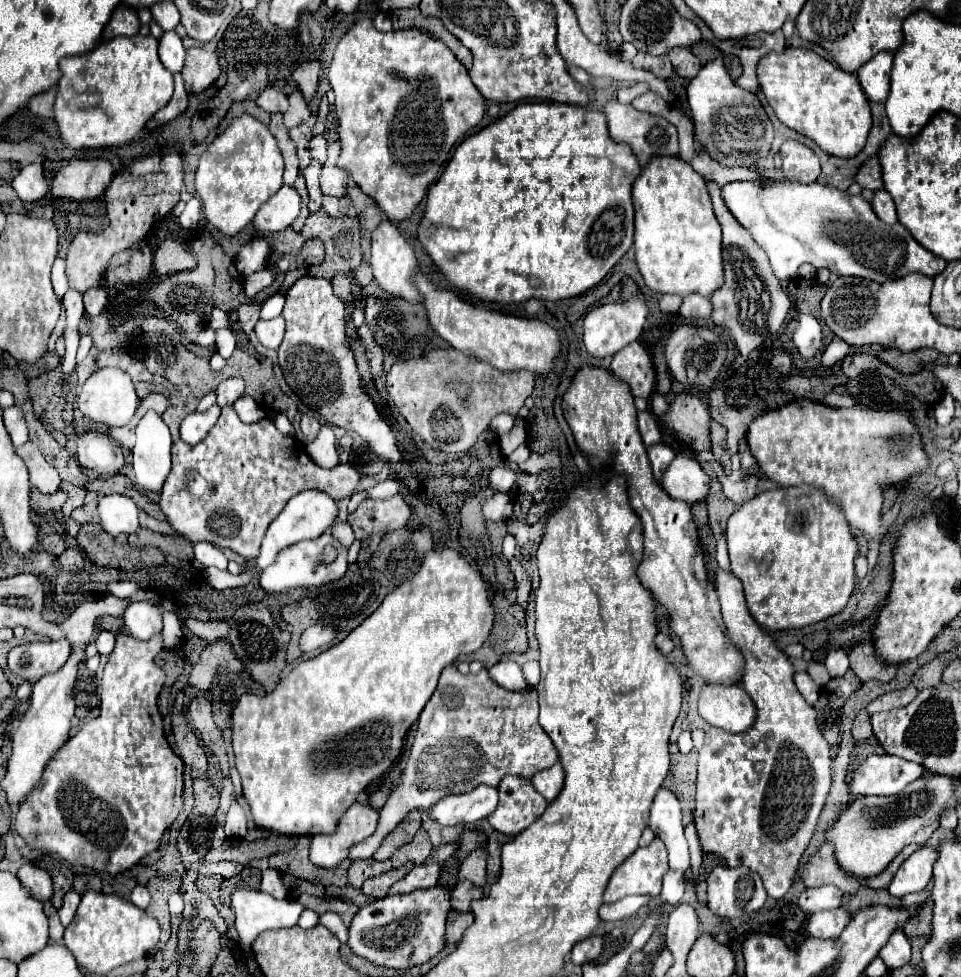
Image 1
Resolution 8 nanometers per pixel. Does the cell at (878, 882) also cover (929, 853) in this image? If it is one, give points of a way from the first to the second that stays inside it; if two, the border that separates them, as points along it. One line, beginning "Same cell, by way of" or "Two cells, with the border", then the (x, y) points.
Two cells, with the border (886, 890), (890, 880), (892, 880), (892, 876), (896, 874), (896, 870), (909, 857)

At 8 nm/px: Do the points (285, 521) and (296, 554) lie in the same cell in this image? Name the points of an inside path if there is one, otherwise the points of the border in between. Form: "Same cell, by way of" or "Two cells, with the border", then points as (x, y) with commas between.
Two cells, with the border (257, 580), (259, 573), (270, 564), (273, 564), (277, 553), (281, 549), (304, 540), (313, 540), (322, 534), (330, 532)

